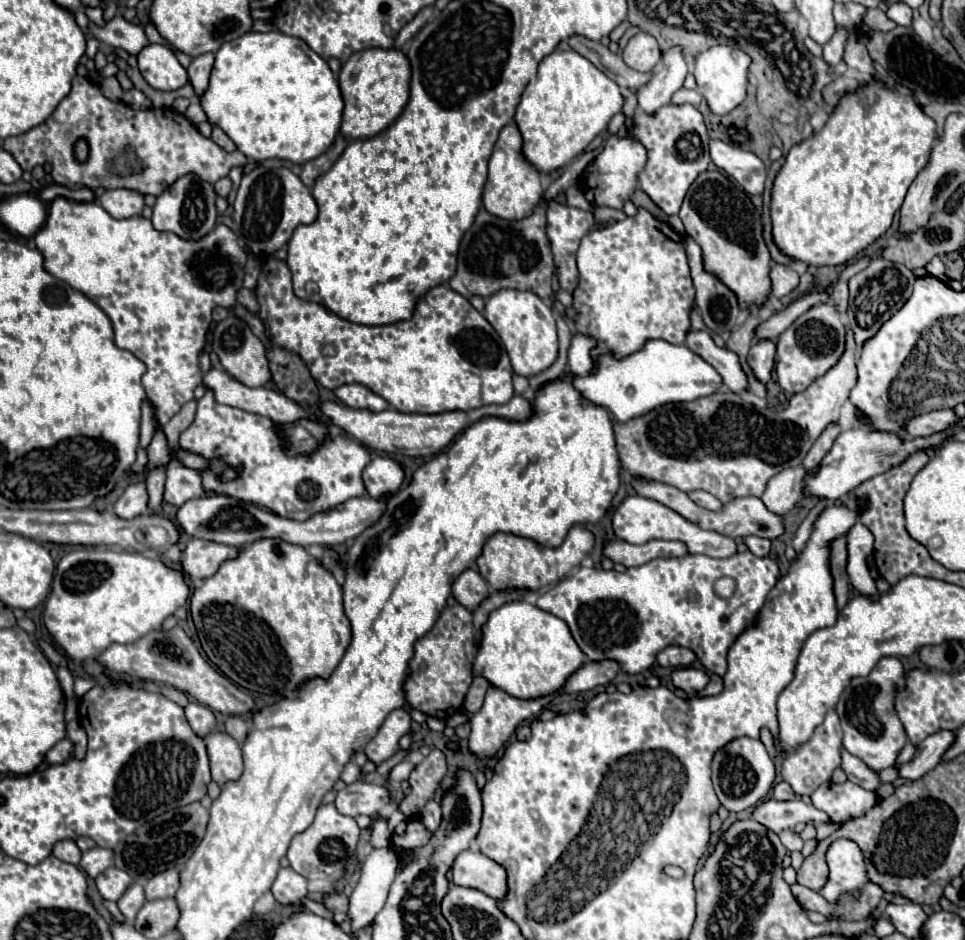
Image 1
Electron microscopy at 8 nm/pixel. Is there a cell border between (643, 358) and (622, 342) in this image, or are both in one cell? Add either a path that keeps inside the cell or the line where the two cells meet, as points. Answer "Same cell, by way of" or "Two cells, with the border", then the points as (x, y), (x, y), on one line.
Two cells, with the border (598, 356), (610, 350), (618, 359), (621, 359), (623, 356), (630, 355), (631, 352), (638, 351), (647, 340), (663, 339), (665, 341)

